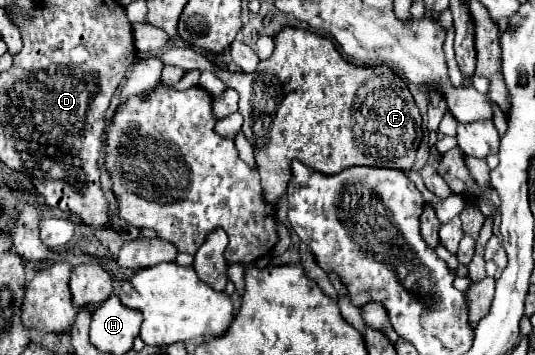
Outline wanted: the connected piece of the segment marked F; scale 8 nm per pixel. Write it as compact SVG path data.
M285 27L275 37L275 53L261 61L257 73L229 73L219 69L217 77L223 79L227 87L237 89L239 113L245 117L243 135L253 145L257 171L261 175L261 187L265 199L273 205L279 203L281 195L291 181L291 161L299 159L311 169L333 175L341 173L353 165L375 167L377 157L381 157L381 167L393 169L411 169L415 161L415 151L421 143L421 115L413 101L413 95L407 89L407 83L391 71L387 65L377 67L355 67L347 63L331 39Z

